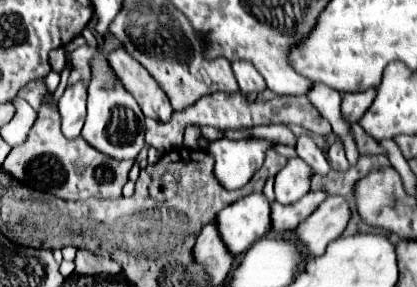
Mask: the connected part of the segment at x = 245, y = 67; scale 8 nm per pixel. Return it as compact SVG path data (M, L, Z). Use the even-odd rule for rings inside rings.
M235 60L231 64L231 68L235 72L235 80L237 80L241 92L245 92L245 94L261 94L267 88L265 80L251 66L251 62L247 62L247 60Z

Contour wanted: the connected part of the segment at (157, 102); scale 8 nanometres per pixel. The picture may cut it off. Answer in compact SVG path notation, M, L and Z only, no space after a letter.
M115 48L109 54L109 66L117 74L117 78L123 82L123 86L135 96L145 116L167 122L173 114L171 102L167 100L167 94L159 88L159 84L149 76L149 72L137 64L125 50Z

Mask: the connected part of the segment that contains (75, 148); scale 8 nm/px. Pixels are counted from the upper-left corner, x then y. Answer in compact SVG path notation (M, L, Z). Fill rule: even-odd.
M41 98L41 108L37 112L37 120L25 140L25 144L13 148L9 152L9 156L3 162L3 168L15 176L17 180L21 180L23 184L41 190L41 192L49 192L53 196L59 196L63 200L87 200L91 196L95 198L119 198L121 196L121 188L125 186L127 178L129 178L129 170L131 170L131 160L115 160L111 156L105 156L103 152L97 152L95 148L91 148L91 144L87 144L83 140L83 136L77 136L75 140L67 140L61 134L61 120L59 120L59 110L55 104L49 104L47 98Z

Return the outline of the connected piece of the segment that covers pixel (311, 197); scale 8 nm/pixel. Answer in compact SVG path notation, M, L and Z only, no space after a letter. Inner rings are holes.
M313 190L307 196L303 196L299 202L283 206L279 202L273 202L273 228L271 232L275 234L283 234L283 232L291 232L295 230L301 220L305 220L307 216L311 216L311 212L315 212L315 208L319 208L319 204L327 198L327 190Z

